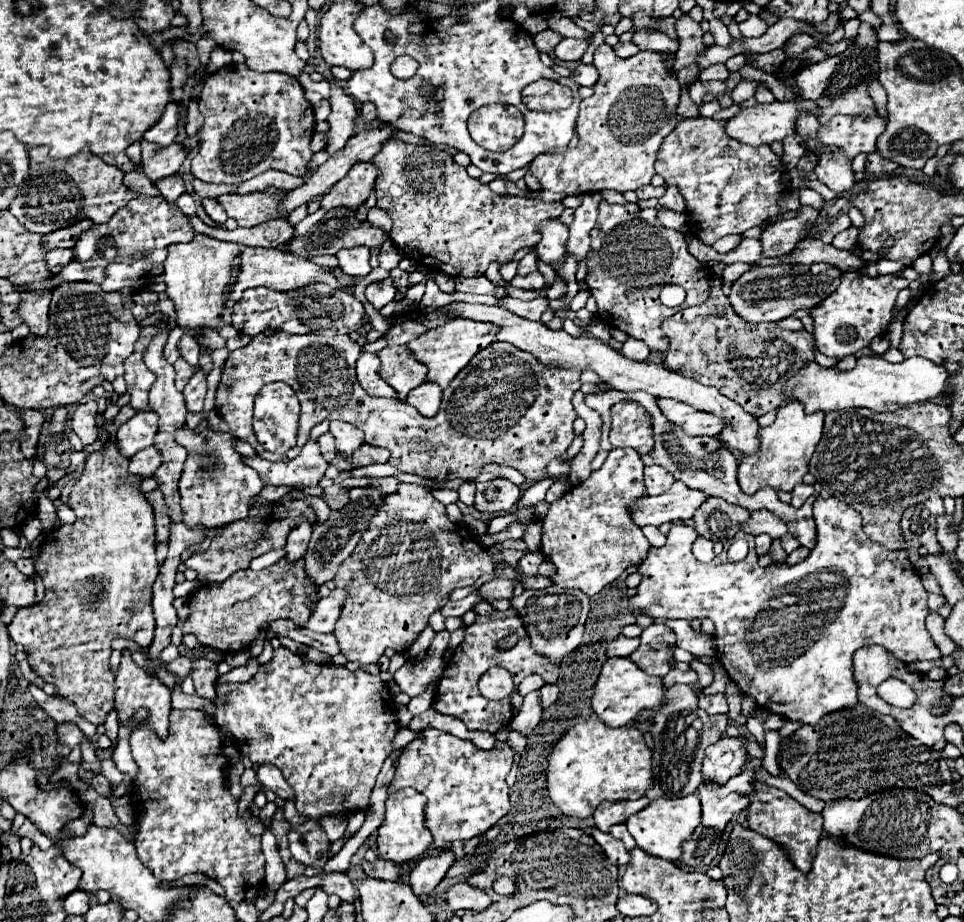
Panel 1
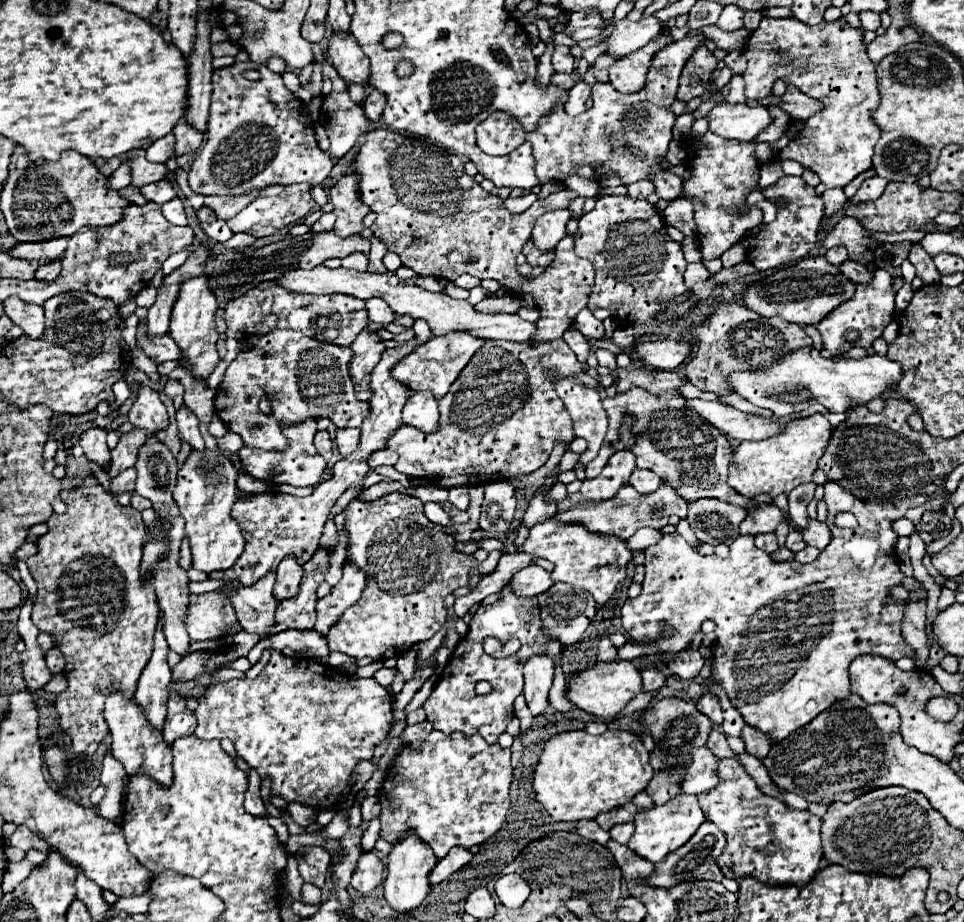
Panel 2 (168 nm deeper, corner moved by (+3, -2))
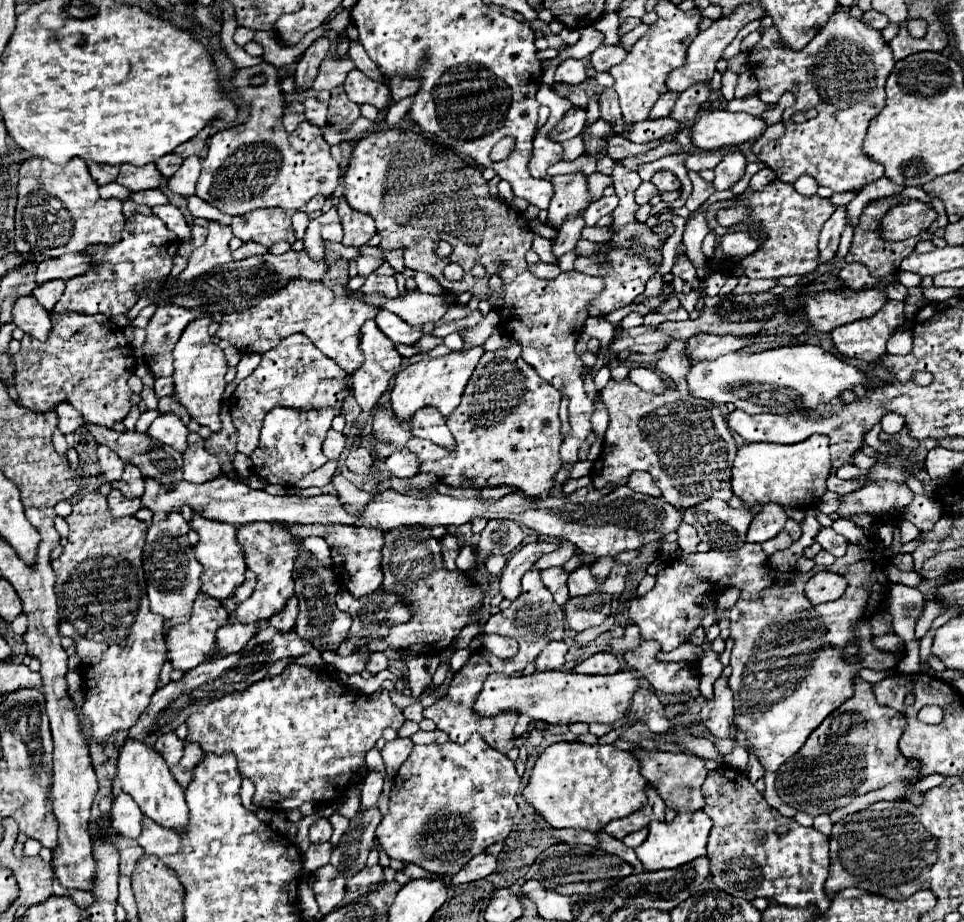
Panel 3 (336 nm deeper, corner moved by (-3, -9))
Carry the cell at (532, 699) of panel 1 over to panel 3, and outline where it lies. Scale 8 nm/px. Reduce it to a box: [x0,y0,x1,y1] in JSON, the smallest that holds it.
[536,642,568,672]

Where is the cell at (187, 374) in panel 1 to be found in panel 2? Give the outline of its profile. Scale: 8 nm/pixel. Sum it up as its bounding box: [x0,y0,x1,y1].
[164,379,184,409]

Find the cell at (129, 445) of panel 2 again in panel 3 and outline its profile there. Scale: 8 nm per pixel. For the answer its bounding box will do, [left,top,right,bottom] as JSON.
[112,464,144,498]

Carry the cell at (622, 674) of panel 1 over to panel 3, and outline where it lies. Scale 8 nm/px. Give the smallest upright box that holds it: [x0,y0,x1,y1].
[474,672,638,724]

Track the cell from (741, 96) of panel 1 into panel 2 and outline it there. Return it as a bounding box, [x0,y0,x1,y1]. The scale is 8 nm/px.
[742,17,882,187]

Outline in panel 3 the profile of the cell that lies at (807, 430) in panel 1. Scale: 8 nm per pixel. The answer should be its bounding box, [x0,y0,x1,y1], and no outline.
[732,436,830,508]

